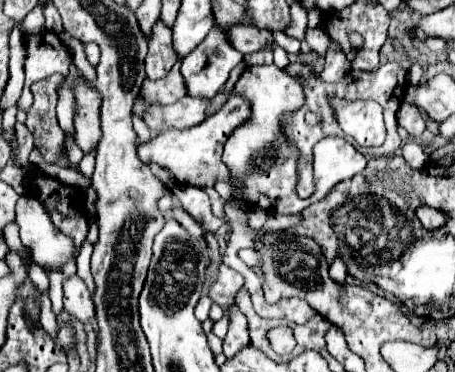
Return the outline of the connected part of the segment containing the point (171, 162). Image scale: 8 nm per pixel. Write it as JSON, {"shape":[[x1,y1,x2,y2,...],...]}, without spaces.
{"shape":[[231,94,229,100,201,124,185,130,167,130,165,134,155,136,149,144,139,144,137,154,145,164,155,162,171,170,175,180,187,186,203,188,215,186,215,182,233,182,229,166,221,160,221,152,231,130,245,124,245,118,249,118,249,102,241,94]]}

